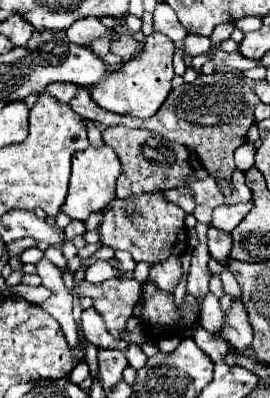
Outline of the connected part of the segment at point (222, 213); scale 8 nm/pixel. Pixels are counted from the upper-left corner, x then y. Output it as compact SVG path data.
M243 203L243 205L221 205L213 211L213 221L211 225L221 229L221 231L227 231L231 233L241 221L243 217L249 213L251 209L251 203Z

